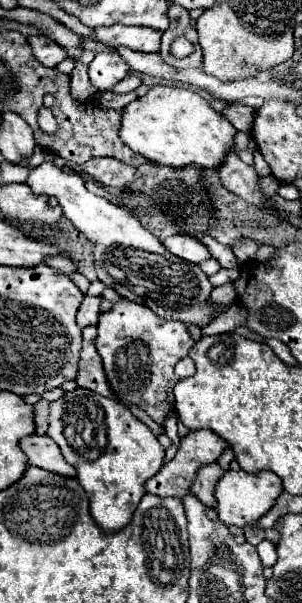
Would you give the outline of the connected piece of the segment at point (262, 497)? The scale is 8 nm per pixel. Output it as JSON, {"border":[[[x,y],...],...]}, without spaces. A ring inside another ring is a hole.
{"border":[[[228,471],[220,479],[220,485],[216,485],[216,501],[218,501],[216,511],[220,513],[220,519],[228,527],[232,527],[232,525],[246,527],[244,529],[246,541],[250,545],[258,545],[264,539],[264,529],[256,527],[256,521],[274,507],[280,493],[282,493],[280,477],[270,471],[262,471],[260,475],[248,475],[246,471]]]}

